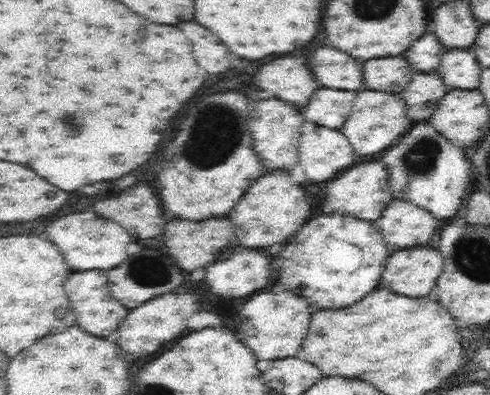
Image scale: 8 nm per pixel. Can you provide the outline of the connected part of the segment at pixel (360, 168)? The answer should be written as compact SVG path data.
M366 160L360 164L352 164L348 169L341 170L328 182L328 200L342 210L350 211L352 214L360 214L360 218L376 219L388 206L393 198L394 187L390 183L390 175L385 162L380 160Z

